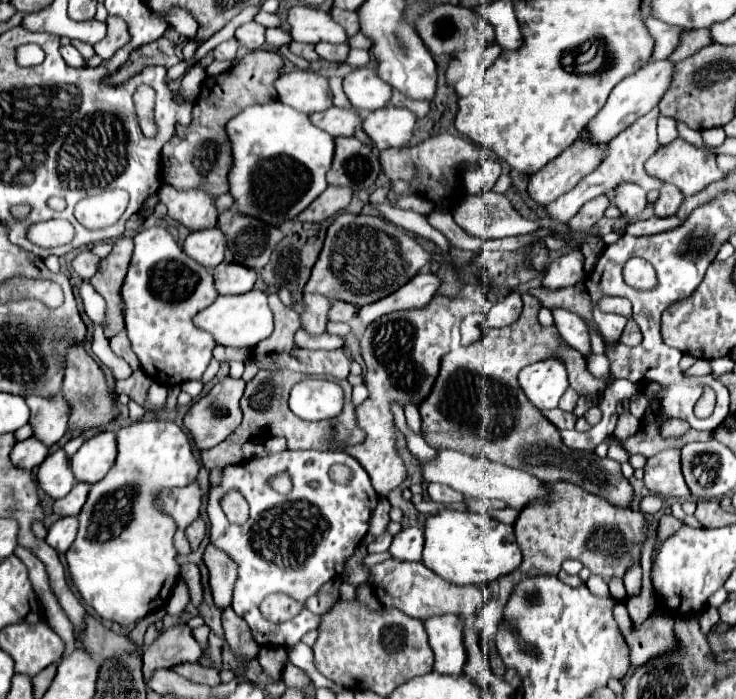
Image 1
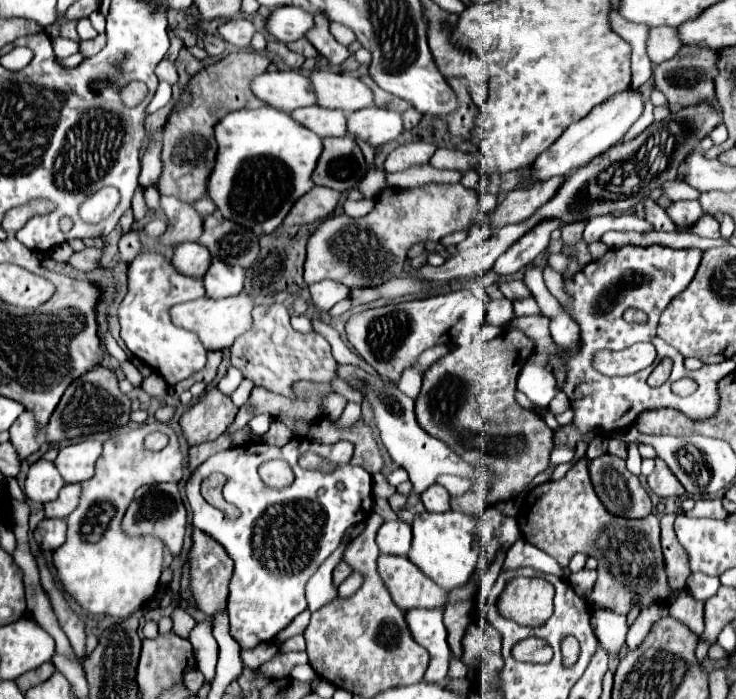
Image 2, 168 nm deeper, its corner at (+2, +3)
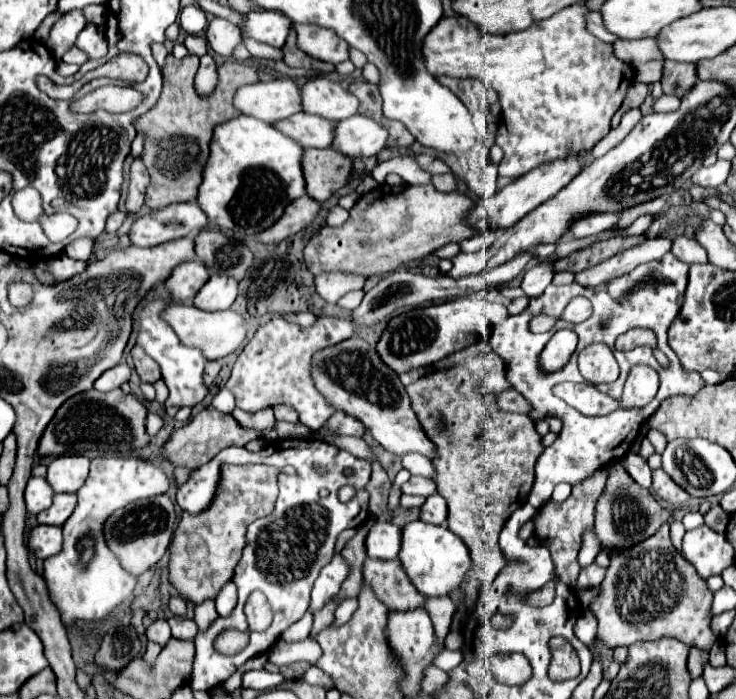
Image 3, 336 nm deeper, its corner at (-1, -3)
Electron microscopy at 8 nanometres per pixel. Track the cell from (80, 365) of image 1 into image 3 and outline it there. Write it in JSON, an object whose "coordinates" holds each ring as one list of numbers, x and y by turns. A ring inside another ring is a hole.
{"coordinates":[[113,389,109,393,101,391,85,391,69,401,65,401,43,437,39,439,39,455,63,455,63,453,81,453,81,451,135,451,143,449,149,443,149,435,145,431,147,409,135,395,125,395,121,389]]}

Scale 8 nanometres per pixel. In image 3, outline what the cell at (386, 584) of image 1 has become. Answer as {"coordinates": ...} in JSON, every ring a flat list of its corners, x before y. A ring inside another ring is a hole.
{"coordinates":[[367,557,363,563,363,581,389,611,409,611,425,603,425,597,413,589,411,581,403,573,399,559,381,561]]}

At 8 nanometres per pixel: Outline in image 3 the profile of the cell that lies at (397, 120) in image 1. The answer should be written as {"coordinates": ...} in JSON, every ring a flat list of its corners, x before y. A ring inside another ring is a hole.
{"coordinates":[[351,115,335,125,335,141,333,149,355,159,355,157,373,157,377,155,387,141,387,131,383,125,373,121,371,117]]}

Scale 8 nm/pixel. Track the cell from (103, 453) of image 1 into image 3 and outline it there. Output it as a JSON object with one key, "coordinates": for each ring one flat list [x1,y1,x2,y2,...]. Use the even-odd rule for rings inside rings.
{"coordinates":[[59,455,47,465,47,483,55,493,77,493,87,479,91,459,85,455]]}

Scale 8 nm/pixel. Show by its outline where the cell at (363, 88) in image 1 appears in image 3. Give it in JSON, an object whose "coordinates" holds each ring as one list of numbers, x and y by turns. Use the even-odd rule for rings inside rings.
{"coordinates":[[313,77,301,87,303,111,319,115,329,121,341,121,357,113,359,99,351,95,341,83,327,77]]}

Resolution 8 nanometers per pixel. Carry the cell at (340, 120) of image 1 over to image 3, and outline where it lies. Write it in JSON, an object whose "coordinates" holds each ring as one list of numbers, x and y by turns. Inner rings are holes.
{"coordinates":[[295,113,293,117,287,117,279,123,275,123,275,129,279,129,283,135,291,137,305,149,325,149,333,141,333,127,335,123,307,113]]}

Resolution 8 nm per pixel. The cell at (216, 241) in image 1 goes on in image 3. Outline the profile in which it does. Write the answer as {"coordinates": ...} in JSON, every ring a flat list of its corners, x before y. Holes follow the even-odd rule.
{"coordinates":[[189,261,181,263,177,269,173,269,171,277,165,281,165,287,173,301,177,303,189,303,197,295,197,291,207,283,209,273,201,261]]}

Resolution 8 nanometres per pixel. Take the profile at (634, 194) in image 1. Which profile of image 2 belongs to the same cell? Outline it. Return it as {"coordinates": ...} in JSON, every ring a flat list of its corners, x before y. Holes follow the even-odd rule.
{"coordinates":[[650,197,644,199,644,219,650,225,654,225,658,231,674,231,676,229,672,219,666,215,666,211,656,201,652,201]]}

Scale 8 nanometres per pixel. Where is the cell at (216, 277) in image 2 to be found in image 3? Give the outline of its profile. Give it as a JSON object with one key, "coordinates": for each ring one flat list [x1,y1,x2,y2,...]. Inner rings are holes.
{"coordinates":[[213,275,195,295,195,307,203,311,225,311,237,297,237,281,227,275]]}

